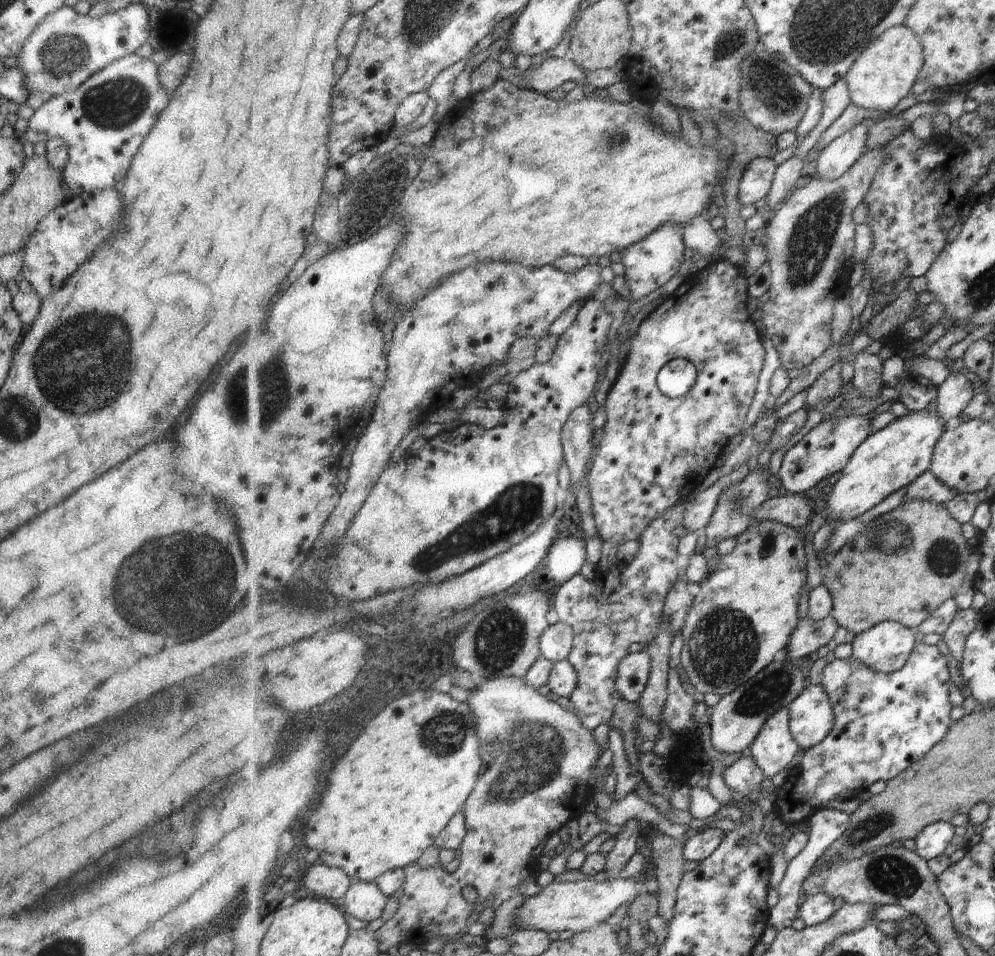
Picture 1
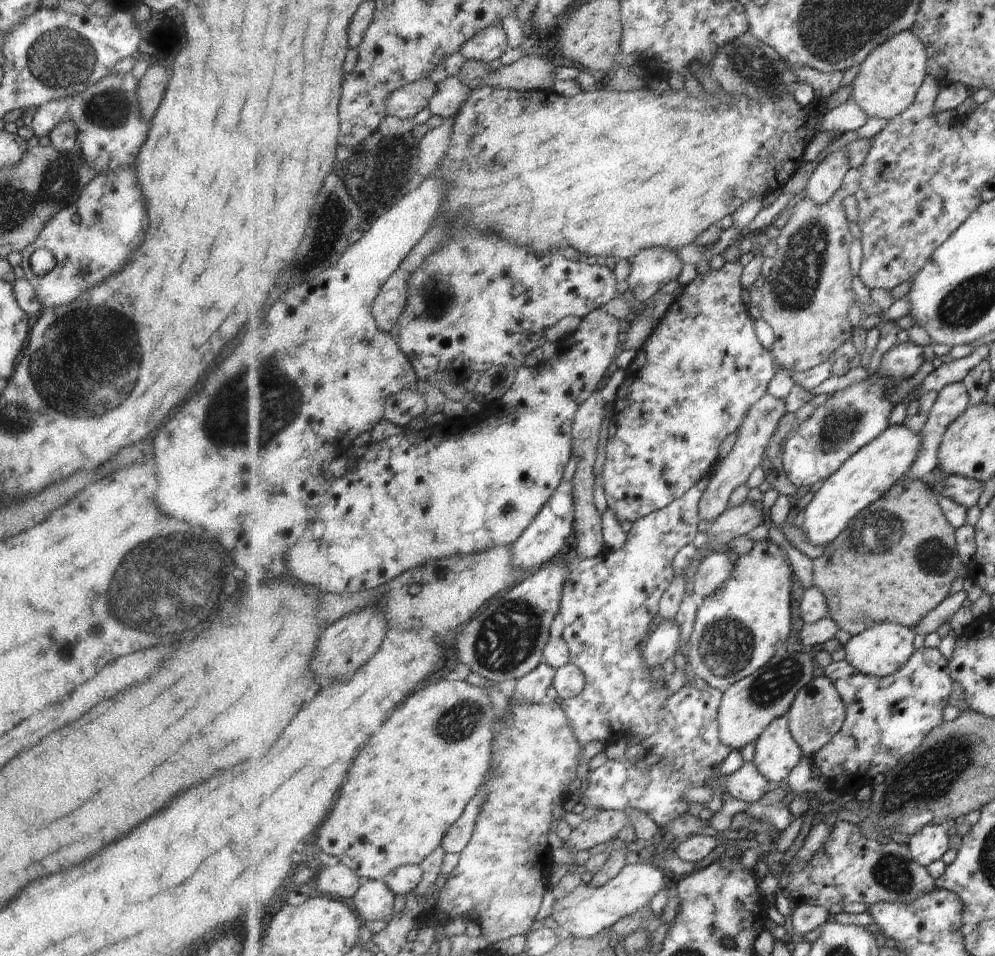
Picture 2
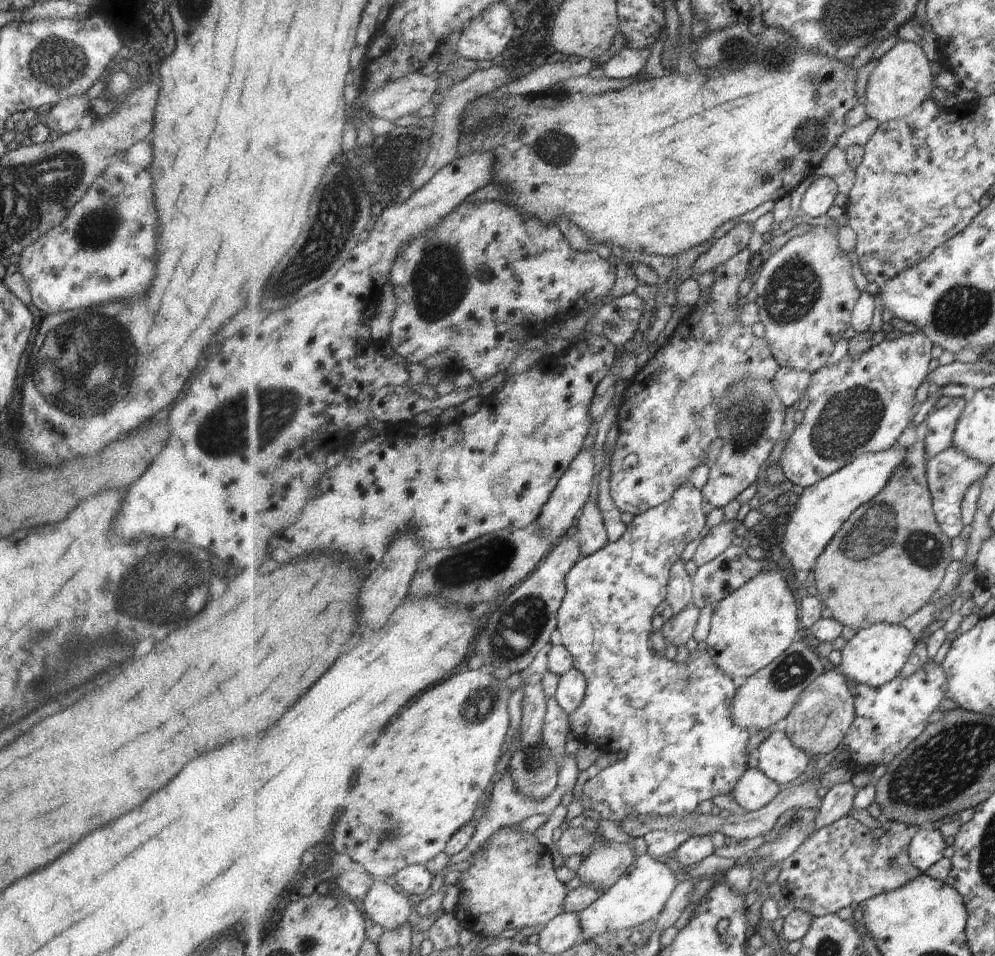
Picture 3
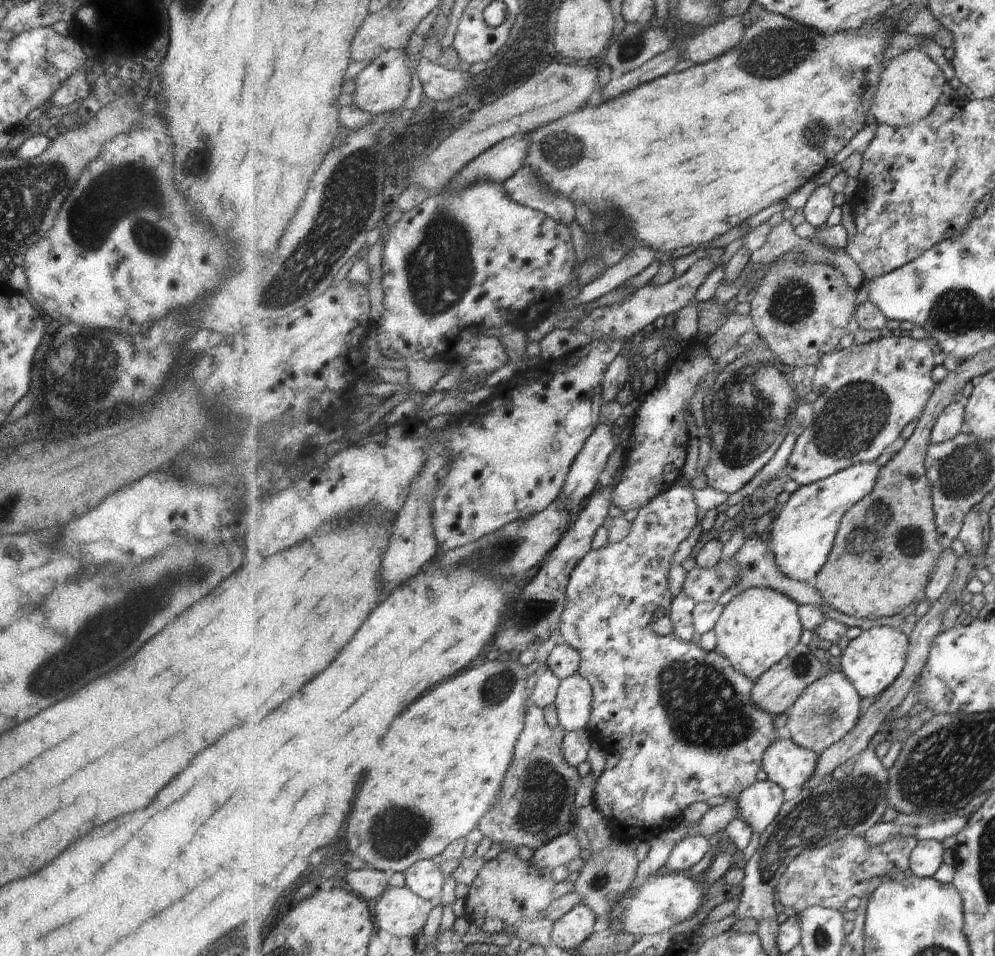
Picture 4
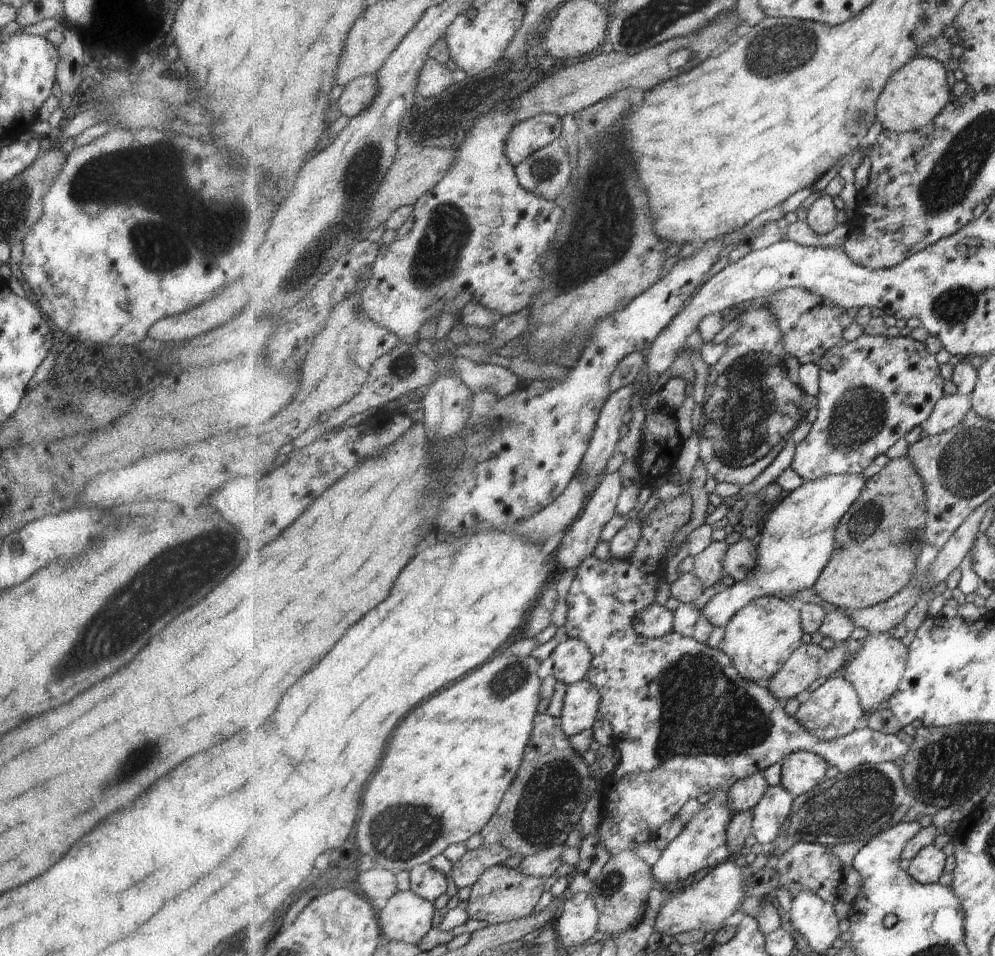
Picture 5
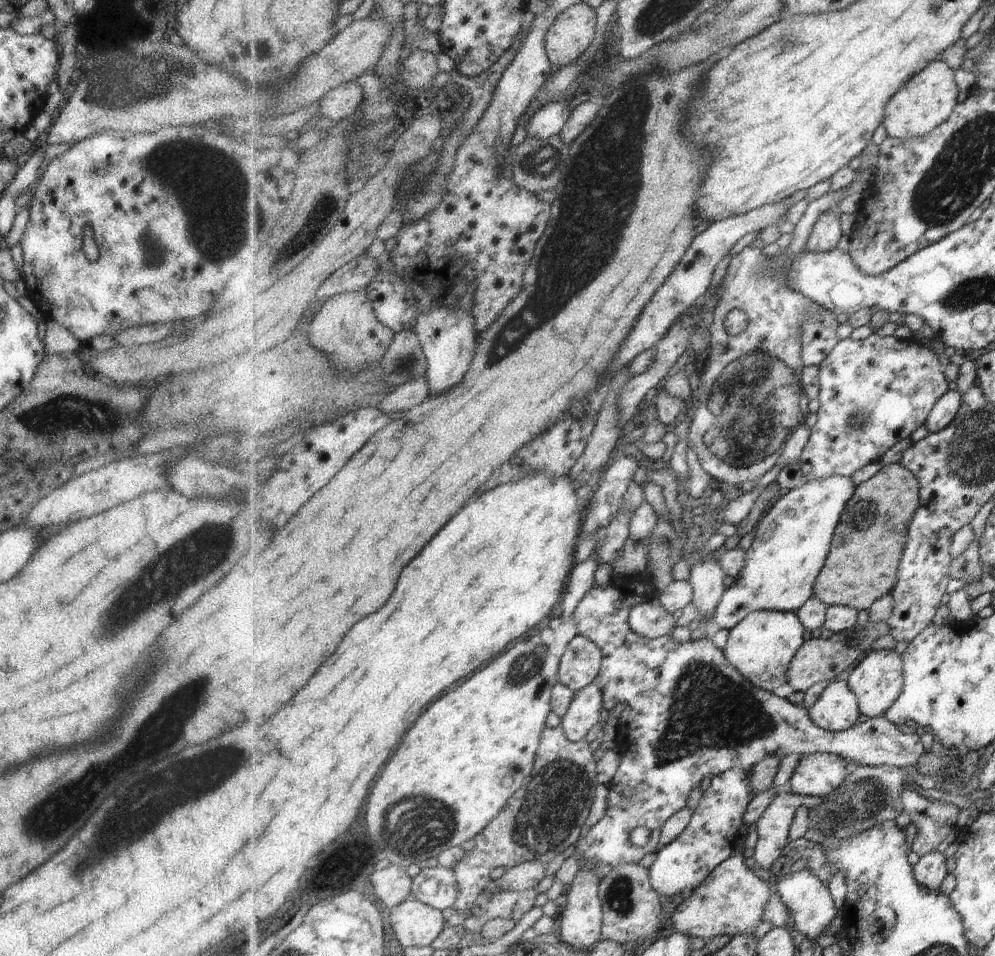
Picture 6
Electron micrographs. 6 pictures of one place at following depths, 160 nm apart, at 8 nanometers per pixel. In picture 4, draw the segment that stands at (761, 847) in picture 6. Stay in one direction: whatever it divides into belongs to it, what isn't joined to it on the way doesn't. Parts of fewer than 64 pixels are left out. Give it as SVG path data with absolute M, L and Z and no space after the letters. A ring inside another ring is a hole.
M768 779L751 784L739 795L744 822L750 825L758 836L763 836L765 830L774 824L790 795L790 792Z

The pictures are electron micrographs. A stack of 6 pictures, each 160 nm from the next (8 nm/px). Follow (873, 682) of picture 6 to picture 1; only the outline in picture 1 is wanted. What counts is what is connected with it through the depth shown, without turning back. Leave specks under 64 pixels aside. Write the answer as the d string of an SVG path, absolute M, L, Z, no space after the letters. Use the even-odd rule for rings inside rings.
M885 621L854 637L852 656L879 672L894 673L907 664L916 643L914 629Z

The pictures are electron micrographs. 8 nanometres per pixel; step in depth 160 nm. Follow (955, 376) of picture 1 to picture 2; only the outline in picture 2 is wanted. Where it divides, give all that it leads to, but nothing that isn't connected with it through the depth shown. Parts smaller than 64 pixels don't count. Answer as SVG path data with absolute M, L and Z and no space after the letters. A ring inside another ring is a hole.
M961 382L948 384L938 392L935 406L930 410L928 420L921 430L922 450L905 480L921 480L939 467L938 450L945 431L970 406L971 398Z

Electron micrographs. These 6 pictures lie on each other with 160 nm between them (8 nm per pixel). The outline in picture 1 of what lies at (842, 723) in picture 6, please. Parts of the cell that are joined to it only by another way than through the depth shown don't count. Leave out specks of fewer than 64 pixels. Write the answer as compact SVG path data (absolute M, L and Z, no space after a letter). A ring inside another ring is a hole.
M822 684L809 685L790 707L790 729L804 749L823 742L833 730L836 714Z

